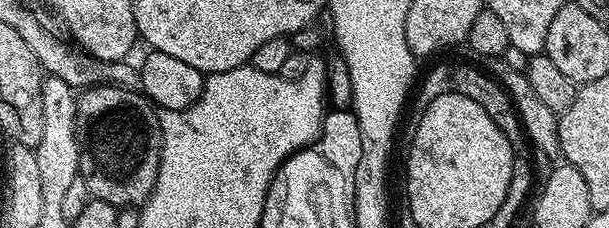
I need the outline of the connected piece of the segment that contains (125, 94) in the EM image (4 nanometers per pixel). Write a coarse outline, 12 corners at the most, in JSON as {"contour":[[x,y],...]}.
{"contour":[[137,91],[78,95],[79,172],[92,198],[139,208],[163,130]]}

